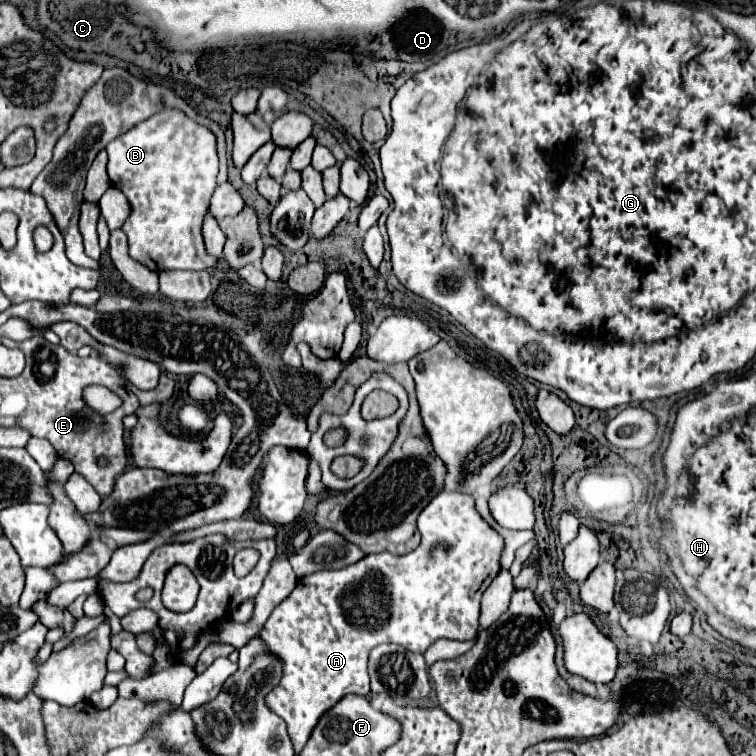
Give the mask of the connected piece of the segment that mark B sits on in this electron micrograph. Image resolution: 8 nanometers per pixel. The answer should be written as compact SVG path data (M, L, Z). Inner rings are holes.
M165 107L159 113L151 115L149 119L133 125L123 135L115 137L107 145L109 163L107 173L111 185L121 189L129 203L131 215L123 225L123 231L129 237L129 255L147 265L153 271L163 269L211 269L221 259L213 257L205 251L203 237L201 237L201 223L205 213L209 211L209 199L217 185L217 139L215 135L195 121L191 121L183 111Z

